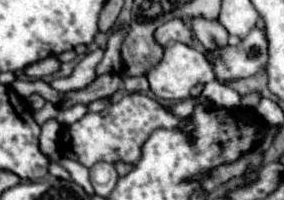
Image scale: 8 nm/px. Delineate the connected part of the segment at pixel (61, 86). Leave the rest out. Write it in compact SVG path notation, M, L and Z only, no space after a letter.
M99 48L94 52L86 54L72 70L70 76L66 78L58 78L58 80L52 80L50 86L62 94L68 94L68 92L74 92L74 90L84 90L86 86L90 86L94 80L96 80L96 74L94 74L94 66L102 60L104 56L104 49Z

